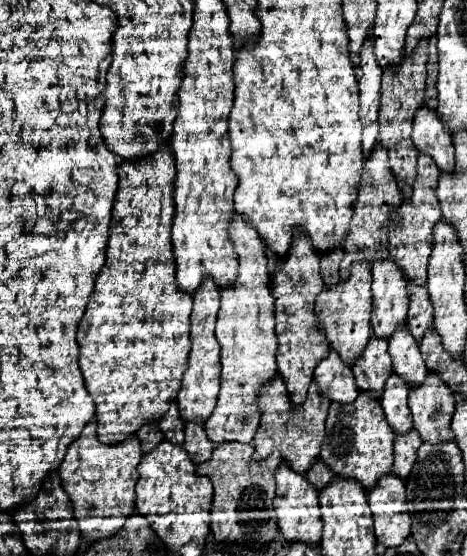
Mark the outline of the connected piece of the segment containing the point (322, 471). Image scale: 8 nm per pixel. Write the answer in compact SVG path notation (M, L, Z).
M315 459L315 463L309 467L307 471L307 479L319 489L323 485L327 485L331 479L335 477L335 473L323 463L323 459Z

